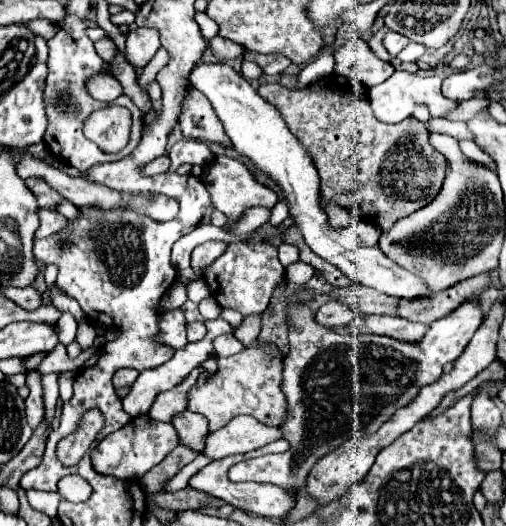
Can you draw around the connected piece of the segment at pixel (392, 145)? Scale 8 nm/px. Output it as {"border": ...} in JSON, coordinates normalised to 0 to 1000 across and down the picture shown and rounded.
{"border":[[[652,141],[644,144],[644,152],[628,152],[628,160],[613,160],[613,167],[597,171],[569,171],[545,156],[526,156],[510,167],[510,179],[549,205],[573,251],[585,255],[585,262],[621,300],[636,342],[636,392],[644,392],[648,384],[668,384],[680,395],[708,392],[723,422],[767,437],[779,422],[838,395],[842,388],[850,388],[850,380],[858,380],[858,373],[866,373],[874,342],[881,335],[881,304],[874,293],[850,281],[850,270],[842,262],[787,262],[783,240],[775,251],[775,236],[755,236],[751,228],[743,228],[731,194],[723,190],[723,175],[723,163],[715,163],[711,156],[684,152],[668,141]]]}

